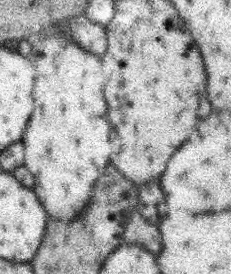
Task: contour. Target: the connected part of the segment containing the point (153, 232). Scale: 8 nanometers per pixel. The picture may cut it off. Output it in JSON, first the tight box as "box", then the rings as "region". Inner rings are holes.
{"box":[122,209,162,254],"region":[[[137,209],[131,210],[128,222],[124,225],[126,228],[124,228],[122,239],[126,245],[138,245],[149,252],[160,254],[162,240],[160,240],[158,228],[144,220]]]}

